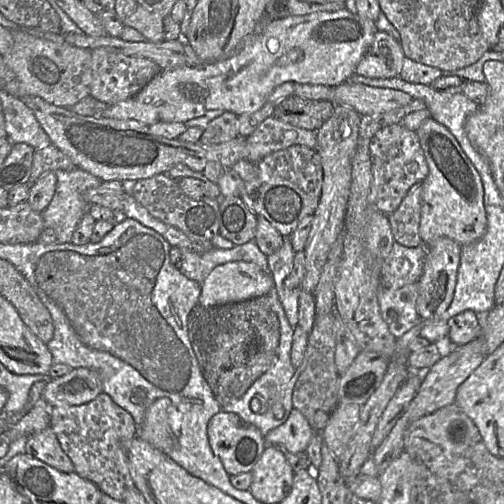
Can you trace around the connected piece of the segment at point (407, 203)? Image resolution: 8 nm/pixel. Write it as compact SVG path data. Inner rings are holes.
M421 183L414 184L399 207L388 215L395 242L406 247L422 245L419 234L421 215Z

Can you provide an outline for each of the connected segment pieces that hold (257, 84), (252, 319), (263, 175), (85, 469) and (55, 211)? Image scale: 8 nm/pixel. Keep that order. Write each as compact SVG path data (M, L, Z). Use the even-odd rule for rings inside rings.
M340 9L334 12L313 12L306 15L291 16L271 21L263 33L254 38L244 49L240 52L228 56L224 59L220 59L215 62L205 63L200 67L179 67L173 69L162 69L162 71L154 77L139 93L128 100L117 102L113 105L108 105L100 116L93 117L104 117L104 118L116 118L122 120L136 120L146 125L152 125L159 122L186 122L195 117L205 115L211 110L223 110L225 112L232 112L237 115L245 113L254 113L258 111L268 100L271 92L280 84L284 82L296 82L296 83L307 83L307 84L322 84L331 87L342 84L343 82L349 81L349 79L356 74L356 67L366 54L371 44L373 43L376 32L376 21L369 19L362 19L356 13L352 13L347 9Z
M268 296L213 307L198 303L188 316L188 336L204 378L224 406L239 399L271 367L280 341L280 321Z
M293 145L257 162L258 176L244 182L241 198L257 216L267 219L282 236L289 236L305 217L313 215L321 197L323 169L315 149Z
M102 392L84 405L54 405L50 408L49 426L71 459L75 473L95 484L103 494L123 501L127 490L134 486L127 456L128 442L137 434L131 414Z
M74 167L55 171L57 183L51 202L41 212L44 228L52 228L56 243L70 242L73 233L89 206L84 193L97 187L101 180L93 174Z

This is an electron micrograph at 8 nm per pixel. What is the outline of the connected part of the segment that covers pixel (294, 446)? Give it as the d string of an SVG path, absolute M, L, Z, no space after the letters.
M293 408L282 424L270 430L264 439L268 445L283 446L290 453L304 452L314 430L306 417Z

